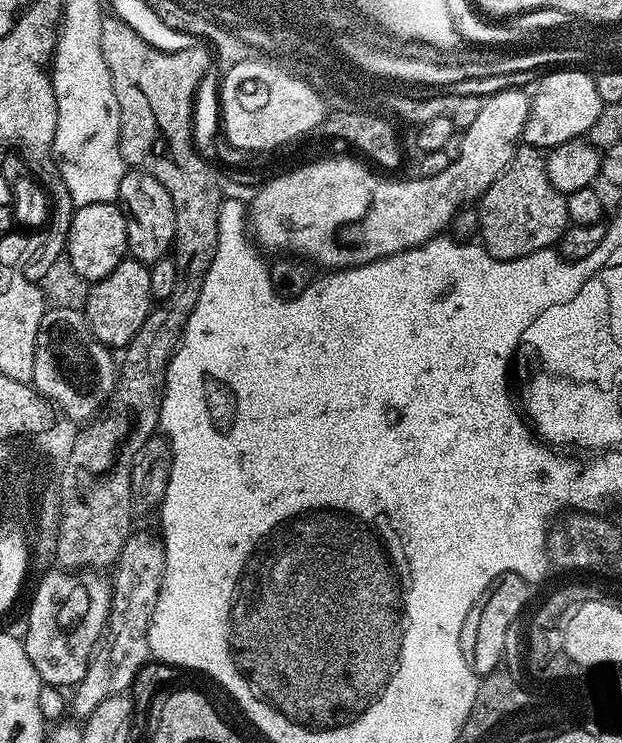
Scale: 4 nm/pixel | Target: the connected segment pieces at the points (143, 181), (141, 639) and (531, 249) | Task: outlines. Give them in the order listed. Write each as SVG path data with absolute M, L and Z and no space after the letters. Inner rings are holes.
M143 170L125 171L120 183L118 203L123 208L126 218L131 259L151 266L173 251L178 214L174 210L174 200L170 198L166 186L158 182L158 178Z
M133 531L115 562L113 576L110 576L112 597L108 621L99 644L92 652L82 682L75 685L76 697L70 700L71 715L80 716L76 718L86 718L98 710L98 705L106 702L106 698L125 695L134 684L140 668L150 660L148 631L164 577L164 541L153 532Z
M531 146L517 147L512 160L506 166L504 173L499 176L484 195L479 197L480 204L480 236L482 247L488 255L498 258L501 262L511 262L514 258L534 256L543 253L551 246L559 245L561 236L568 231L568 202L565 193L548 181L548 162L545 153Z

